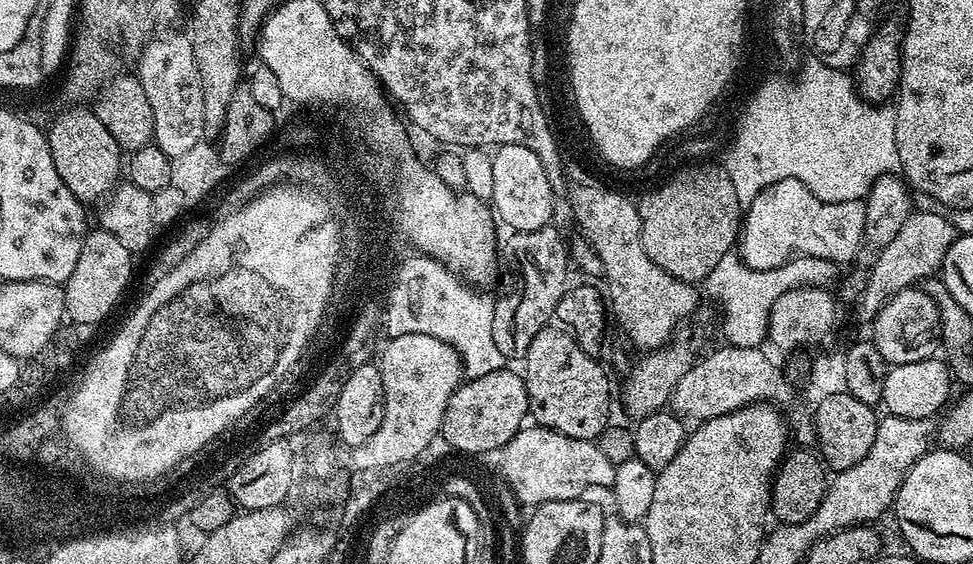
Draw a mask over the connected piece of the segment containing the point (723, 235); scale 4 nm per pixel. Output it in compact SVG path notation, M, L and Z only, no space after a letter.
M689 163L689 168L674 173L665 184L650 189L638 200L641 240L646 254L666 273L693 285L703 282L722 256L733 251L741 235L742 205L738 194L734 194L734 182L730 182L730 174L719 163L708 163Z

